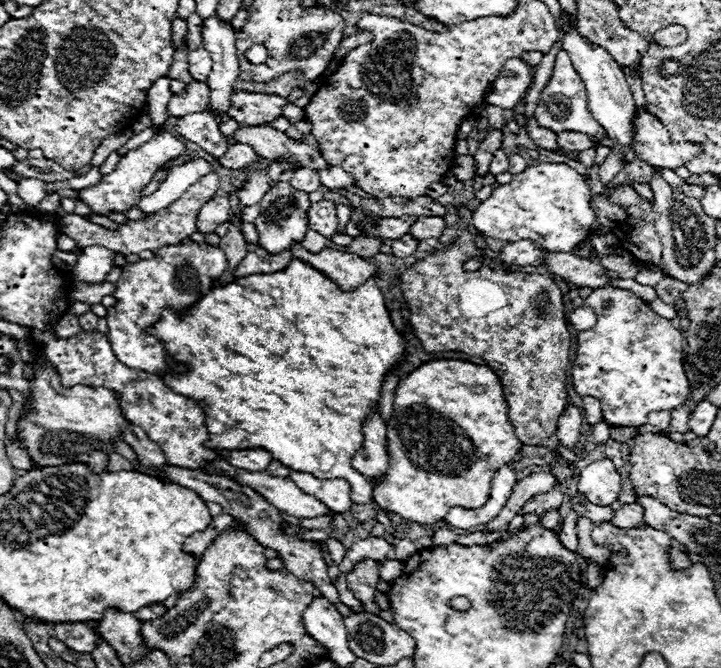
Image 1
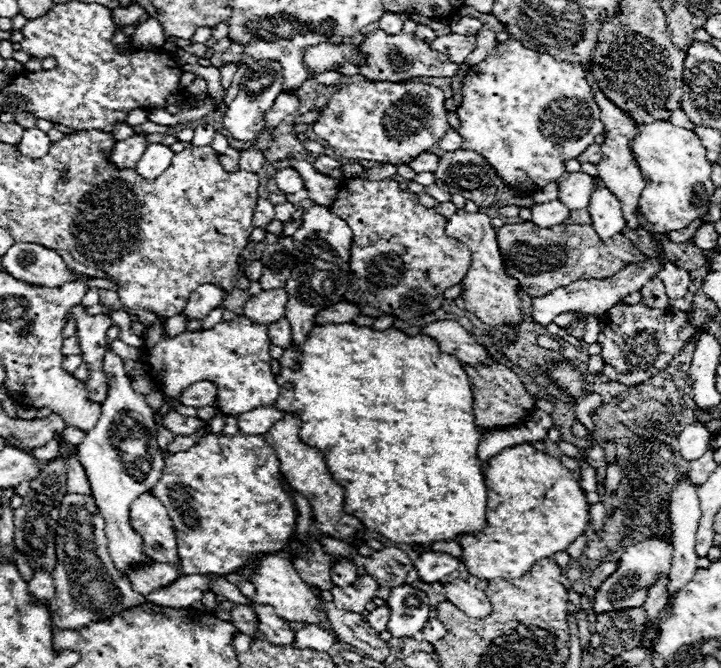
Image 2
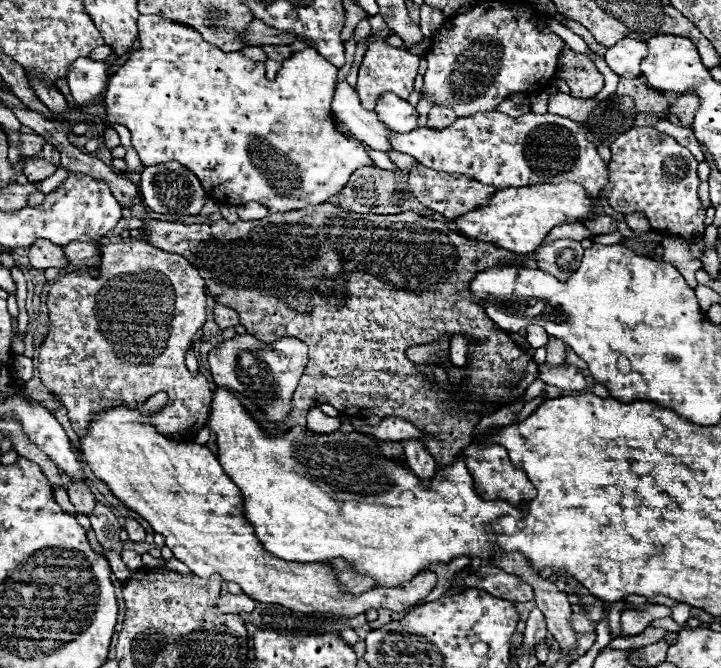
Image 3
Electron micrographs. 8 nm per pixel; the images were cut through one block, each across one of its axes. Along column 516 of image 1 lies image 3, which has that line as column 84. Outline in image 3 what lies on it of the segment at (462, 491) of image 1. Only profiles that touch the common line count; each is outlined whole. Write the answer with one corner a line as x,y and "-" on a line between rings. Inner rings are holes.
160,392
144,402
138,410
130,408
110,408
100,412
98,418
90,424
88,434
80,440
84,462
92,468
92,472
108,484
118,500
122,500
128,508
138,512
144,520
150,522
154,532
166,538
166,546
174,552
174,556
184,562
192,574
208,578
212,574
220,574
226,582
236,582
256,602
264,604
280,604
296,612
320,612
320,614
336,614
336,616
358,616
368,608
388,608
394,612
402,612
412,608
418,600
428,596
436,584
434,572
420,572
414,580
396,586
396,588
372,588
370,592
362,592
358,596
350,596
340,584
332,564
290,564
286,560
278,560
274,554
262,548
262,542
256,540
252,524
244,516
242,494
238,486
226,476
218,458
200,444
178,444
174,440
166,440
160,436
154,426
148,424
146,416
156,412
158,406
166,404
166,394

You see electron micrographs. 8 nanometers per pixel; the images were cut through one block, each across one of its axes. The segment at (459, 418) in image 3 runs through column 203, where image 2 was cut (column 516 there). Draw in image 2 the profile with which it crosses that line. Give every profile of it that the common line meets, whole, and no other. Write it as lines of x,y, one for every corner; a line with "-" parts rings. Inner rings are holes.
532,222
504,224
496,230
496,238
508,274
518,278
522,290
534,298
576,280
614,276
626,264
636,264
646,258
626,236
618,234
602,240
590,224
558,224
552,228
538,228

